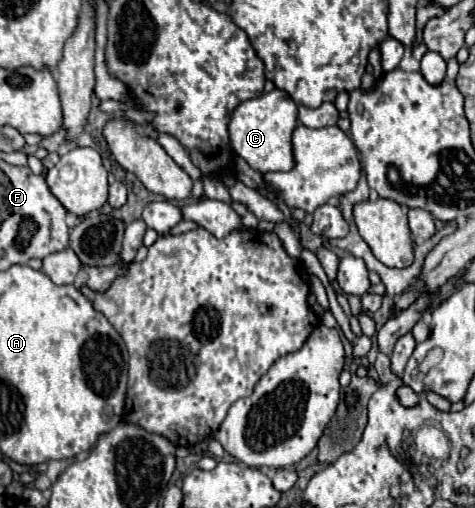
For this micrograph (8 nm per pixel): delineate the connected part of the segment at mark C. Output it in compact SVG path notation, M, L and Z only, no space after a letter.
M274 89L266 95L256 97L256 99L248 99L232 111L232 117L228 123L230 147L252 169L256 169L260 173L290 171L294 167L290 137L296 127L296 117L298 117L296 103L288 97L288 93L284 93L280 89Z

